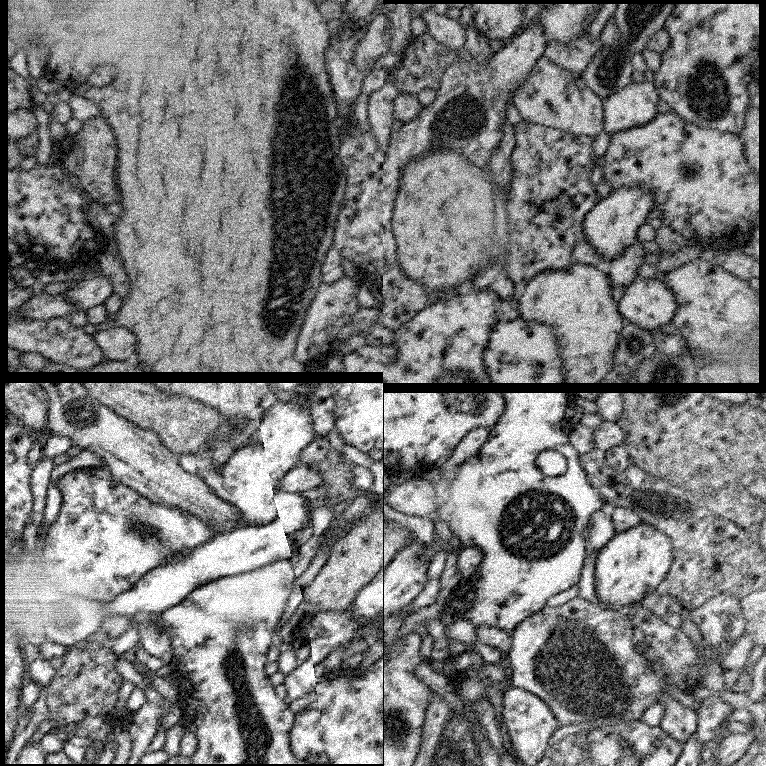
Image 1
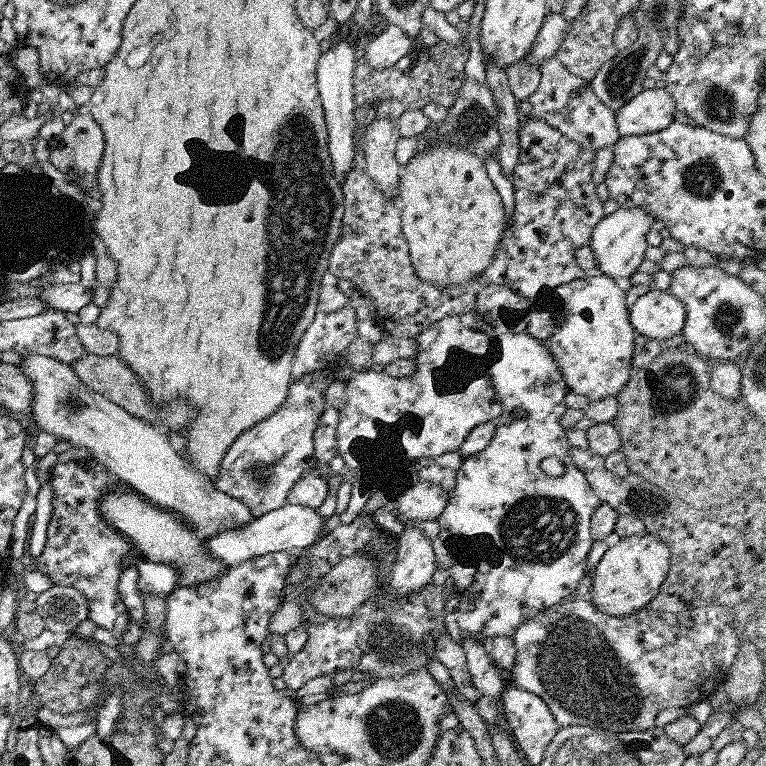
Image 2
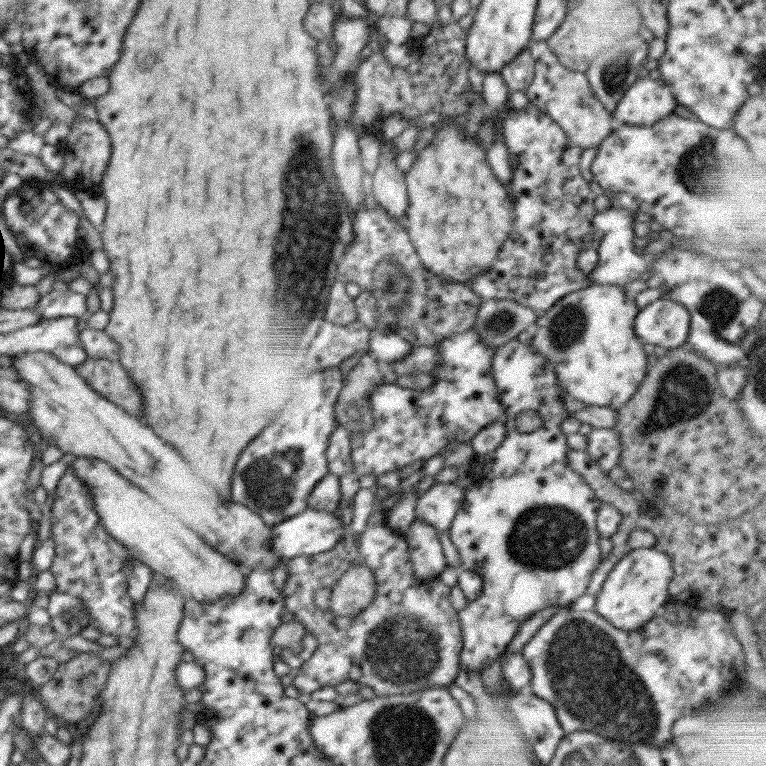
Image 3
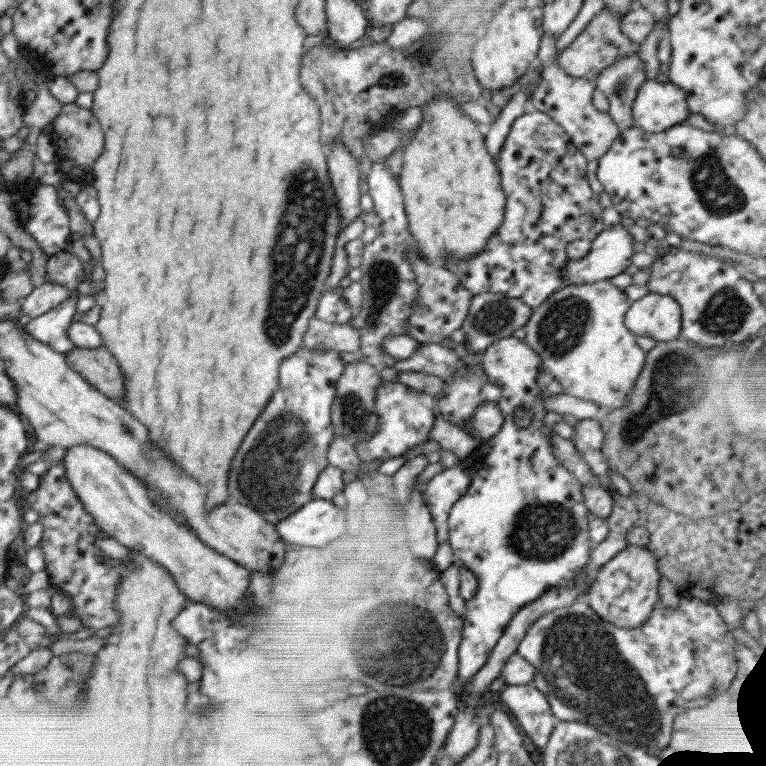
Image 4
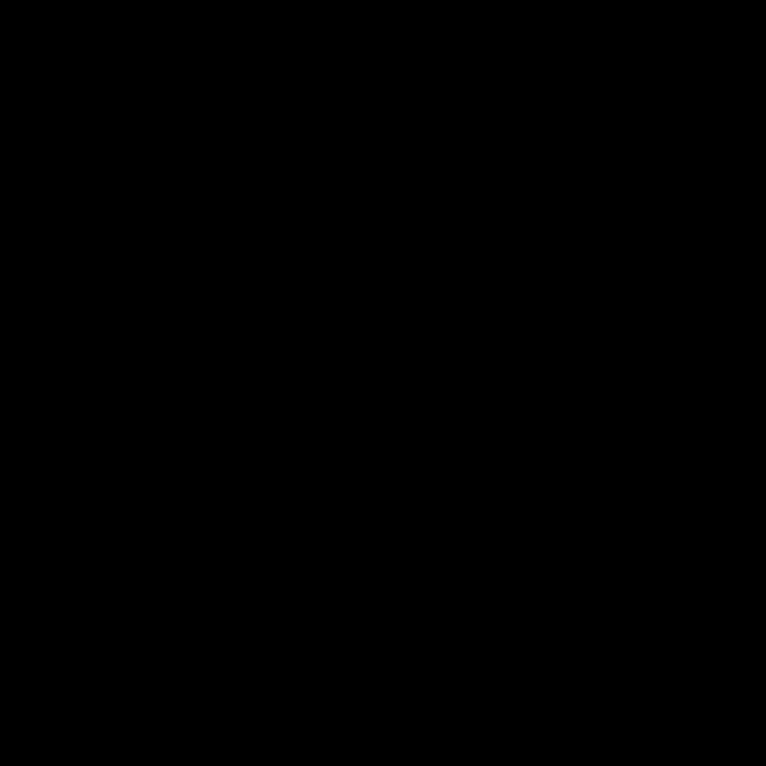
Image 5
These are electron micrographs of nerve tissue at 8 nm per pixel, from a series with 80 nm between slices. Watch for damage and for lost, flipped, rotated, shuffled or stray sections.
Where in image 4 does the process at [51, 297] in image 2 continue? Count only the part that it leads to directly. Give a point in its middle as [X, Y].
[47, 297]

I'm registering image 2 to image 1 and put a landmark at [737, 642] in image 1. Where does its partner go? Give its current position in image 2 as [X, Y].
[739, 644]

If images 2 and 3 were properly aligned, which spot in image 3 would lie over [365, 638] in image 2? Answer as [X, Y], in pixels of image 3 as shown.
[372, 645]

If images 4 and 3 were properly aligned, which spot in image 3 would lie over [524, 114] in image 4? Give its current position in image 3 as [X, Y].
[517, 107]

